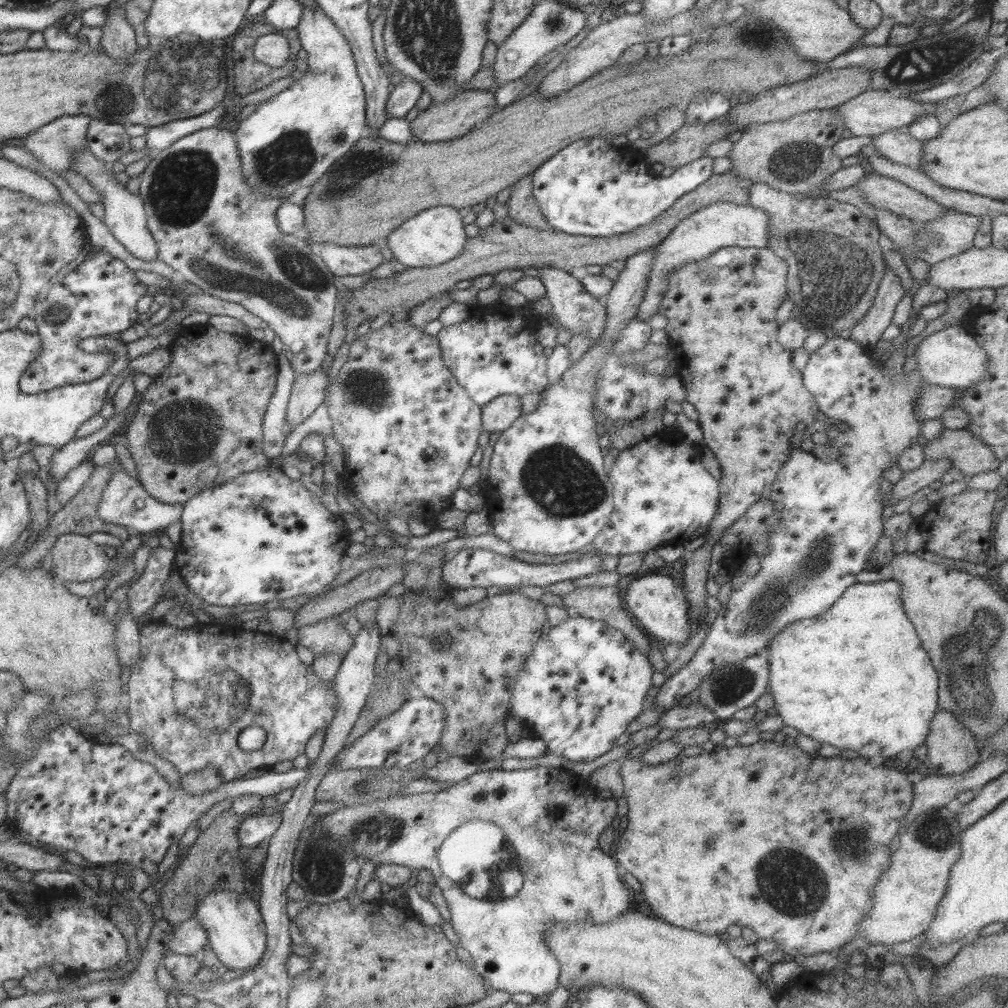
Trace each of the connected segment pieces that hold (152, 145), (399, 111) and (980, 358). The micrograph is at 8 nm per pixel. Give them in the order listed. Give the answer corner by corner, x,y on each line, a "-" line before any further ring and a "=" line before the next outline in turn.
218,103
212,110
205,114
199,114
190,118
173,120
161,126
147,128
145,132
145,148
159,152
168,148
179,138
197,132
197,130
217,126
223,116
223,106
=
403,76
399,84
391,90
385,104
386,118
404,118
415,106
419,95
422,94
422,86
413,78
=
959,324
947,326
927,335
913,350
917,359
916,372
921,373
929,385
965,388
973,382
979,382
987,370
988,357
985,349
977,345
975,339

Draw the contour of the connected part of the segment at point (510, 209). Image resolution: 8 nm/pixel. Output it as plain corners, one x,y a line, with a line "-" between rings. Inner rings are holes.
529,174
511,185
509,200
505,206
505,216
517,224
533,226
539,230
553,230
541,215
538,203
532,196
532,180

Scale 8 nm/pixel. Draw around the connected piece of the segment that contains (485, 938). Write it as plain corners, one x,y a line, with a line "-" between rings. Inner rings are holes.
538,766
527,769
517,769
505,771
502,769
491,769
489,771
477,771
475,774
471,774
470,777
464,778
459,782
448,785
445,791
437,792
421,792
421,794
409,794
397,795
385,797
383,800
377,800
369,804
355,805
353,807
340,806
333,810
331,813
327,813
323,819
321,819
320,826
318,828
324,833
325,837
331,838
331,840
337,840
340,846
343,846
347,852
355,854
360,860
371,859
374,864
397,864
397,866
413,867
416,869
425,868
430,871
433,876
436,886
441,890
441,894
446,902
446,906
449,911
449,923
451,924
454,932
458,936
460,946
463,947
469,953
472,958
473,970
481,976
486,985
494,988
494,990
504,990
510,995
517,992
526,992
532,996
541,996
542,994
549,994
558,987
557,978
559,976
559,963
553,956
553,953
545,946
543,936
545,936
545,930
553,924
553,922
567,922
567,924
573,924
573,922
585,922
589,920
591,924
603,924
603,922
609,922
613,918
620,914
623,914
627,908
629,908
629,902
633,899
633,893
627,884
622,881
617,875
617,862
611,856
611,854
603,853
599,849
597,844
597,838
605,830
605,827
611,825
611,821
615,818
616,799
612,796
610,798
602,798
597,794
595,788
591,788
589,785
585,785
585,782
581,782
581,778
573,778
573,774
565,774
565,770
559,770
559,767
551,766
-
474,819
484,820
492,822
503,832
507,844
514,849
514,869
516,873
521,873
523,878
522,887
518,890
512,898
485,898
474,899
467,896
463,889
458,884
447,880
446,876
441,872
439,861
437,858
437,848
445,837
447,837
457,826
464,824
464,822

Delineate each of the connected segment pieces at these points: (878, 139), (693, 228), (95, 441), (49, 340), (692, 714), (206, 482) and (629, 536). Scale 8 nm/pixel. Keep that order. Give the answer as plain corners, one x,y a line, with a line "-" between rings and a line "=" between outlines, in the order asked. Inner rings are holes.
906,128
891,130
871,138
871,145
884,158
918,171
921,168
921,150
924,144
912,138
=
715,202
689,214
689,217
677,223
655,248
653,264
649,266
649,274
647,274
649,280
645,286
645,296
641,298
641,304
637,306
633,317
637,317
639,321
645,321
648,316
659,312
659,303
667,287
667,275
681,263
701,261
713,251
723,247
765,247
767,222
768,215
763,210
752,208
747,204
729,202
=
125,410
113,415
106,425
93,433
79,439
71,439
67,444
56,448
49,462
51,477
56,484
65,473
88,459
95,447
106,442
123,420
125,420
=
103,251
83,259
73,271
65,274
60,281
51,285
45,299
35,301
31,317
37,327
36,333
41,338
41,354
38,354
29,363
29,367
19,377
19,390
25,394
35,394
58,386
89,382
89,380
99,378
107,370
111,360
91,360
91,358
87,358
85,352
81,353
78,349
79,340
104,336
111,334
111,332
121,333
123,330
127,330
129,326
133,326
135,322
141,319
135,310
135,305
143,295
145,295
145,285
139,282
132,270
127,269
123,261
=
693,699
687,706
675,704
665,709
663,714
661,714
661,718
655,722
655,725
675,730
706,726
713,720
715,720
713,712
699,704
699,701
=
194,324
193,326
182,326
173,336
172,342
168,347
171,352
169,364
162,368
161,372
155,377
151,377
151,382
147,388
136,398
135,414
127,424
124,436
127,439
126,447
133,459
137,472
137,480
140,485
159,502
167,504
183,504
187,502
197,492
213,486
221,486
224,482
239,476
241,473
257,470
271,464
271,460
263,454
262,446
262,422
265,409
269,404
269,399
275,390
276,376
278,373
277,359
272,348
263,341
256,341
247,335
239,336
234,333
222,332
209,325
-
207,465
206,472
201,472
201,466
=
655,435
645,437
633,448
620,452
615,460
608,461
607,473
612,484
613,510
609,514
608,523
603,525
593,541
593,551
606,557
621,557
627,554
647,553
663,542
677,540
677,544
685,543
689,536
709,526
717,508
718,481
701,465
701,444
689,445
681,441
680,445
666,442
665,437

